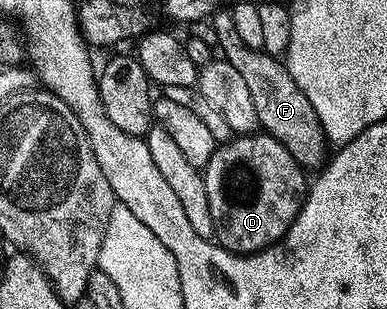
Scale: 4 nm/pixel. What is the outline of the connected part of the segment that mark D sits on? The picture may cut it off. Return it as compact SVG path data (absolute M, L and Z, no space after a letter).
M241 135L216 146L202 177L205 193L209 193L209 213L213 213L214 238L219 246L239 255L252 255L279 242L307 198L309 179L303 175L306 175L304 168L272 135Z

